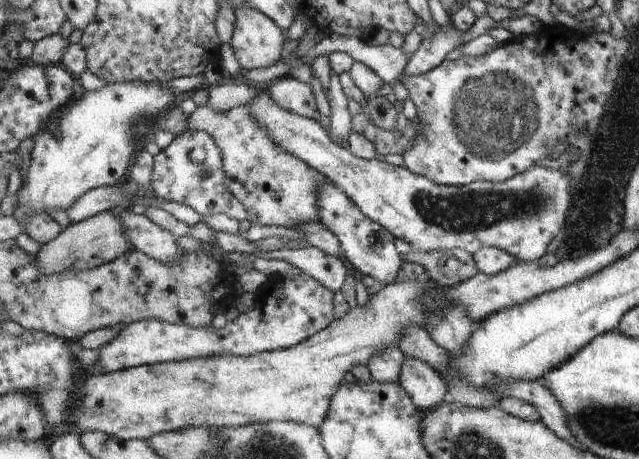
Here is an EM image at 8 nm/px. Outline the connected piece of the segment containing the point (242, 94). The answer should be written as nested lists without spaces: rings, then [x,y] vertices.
[[[225,78],[222,82],[209,87],[208,91],[207,105],[224,113],[234,107],[252,103],[259,90],[254,85],[250,85],[248,81],[236,82]]]

